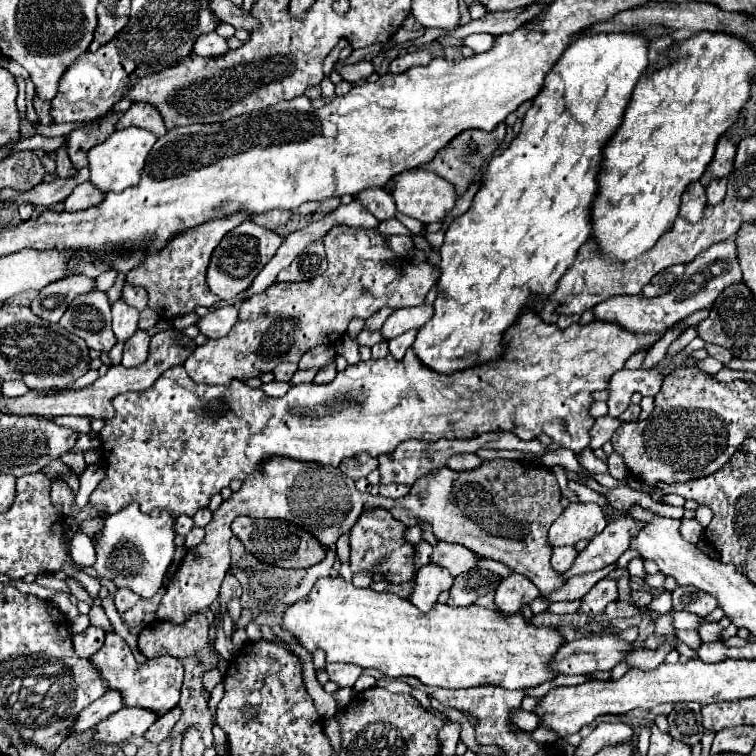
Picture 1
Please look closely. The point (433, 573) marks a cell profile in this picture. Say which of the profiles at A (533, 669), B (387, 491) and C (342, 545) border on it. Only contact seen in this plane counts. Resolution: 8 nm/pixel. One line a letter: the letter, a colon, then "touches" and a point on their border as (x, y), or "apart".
A: touches (418, 608)
B: apart
C: apart

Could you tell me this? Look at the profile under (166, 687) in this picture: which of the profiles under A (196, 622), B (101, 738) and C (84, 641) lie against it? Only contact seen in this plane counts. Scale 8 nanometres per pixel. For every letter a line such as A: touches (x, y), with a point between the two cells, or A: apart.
A: touches (164, 655)
B: touches (143, 707)
C: touches (100, 646)

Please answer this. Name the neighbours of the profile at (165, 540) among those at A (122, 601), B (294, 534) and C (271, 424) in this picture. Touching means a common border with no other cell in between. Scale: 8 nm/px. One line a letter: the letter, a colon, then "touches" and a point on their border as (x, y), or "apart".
A: touches (130, 590)
B: apart
C: touches (142, 510)

